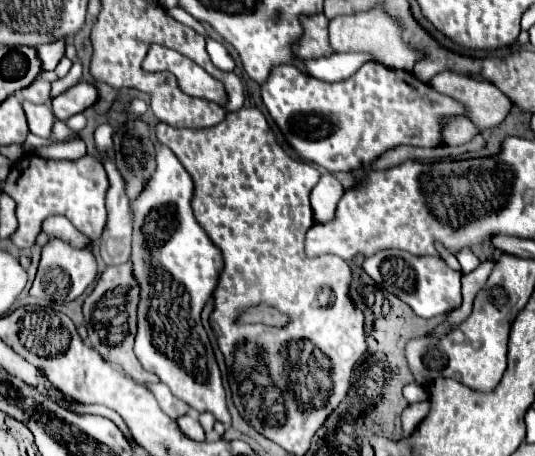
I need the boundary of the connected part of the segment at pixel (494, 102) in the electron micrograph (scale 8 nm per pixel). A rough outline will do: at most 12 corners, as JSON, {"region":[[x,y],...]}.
{"region":[[437,74],[429,86],[461,102],[473,126],[513,106],[477,74]]}

